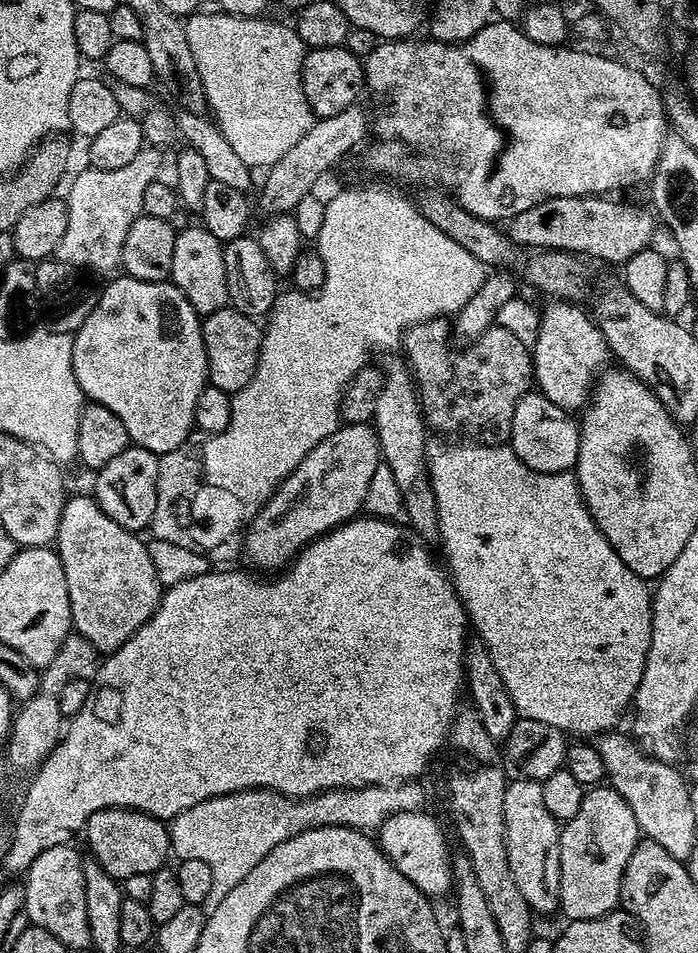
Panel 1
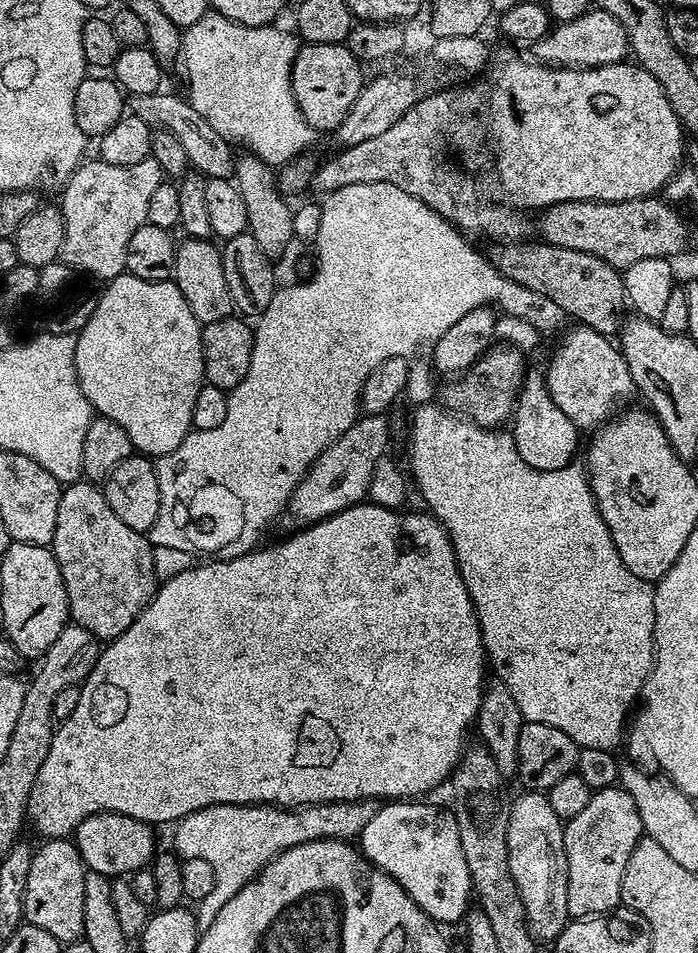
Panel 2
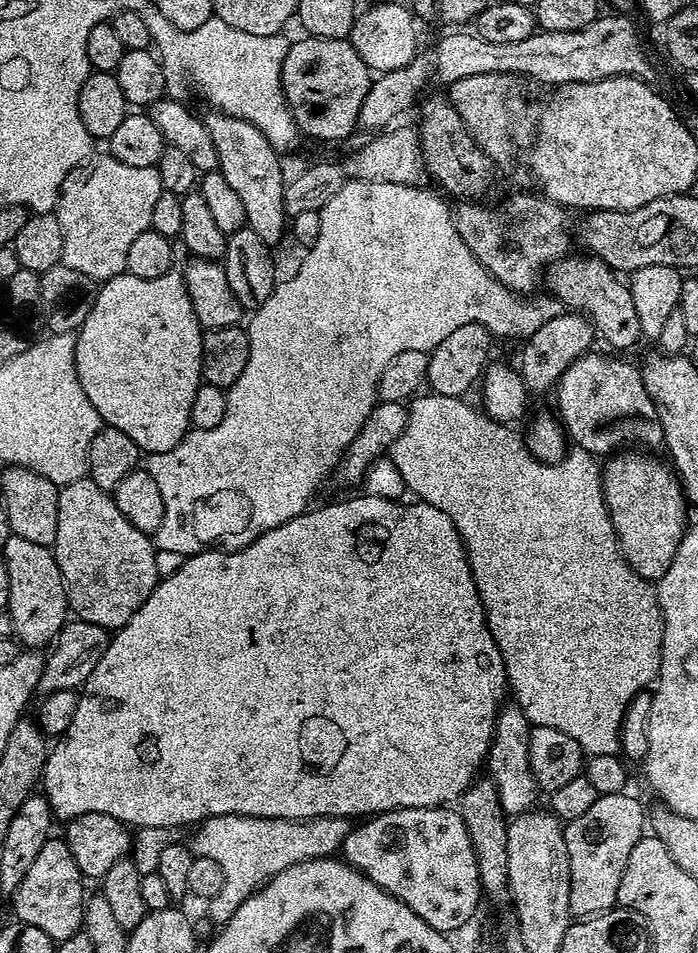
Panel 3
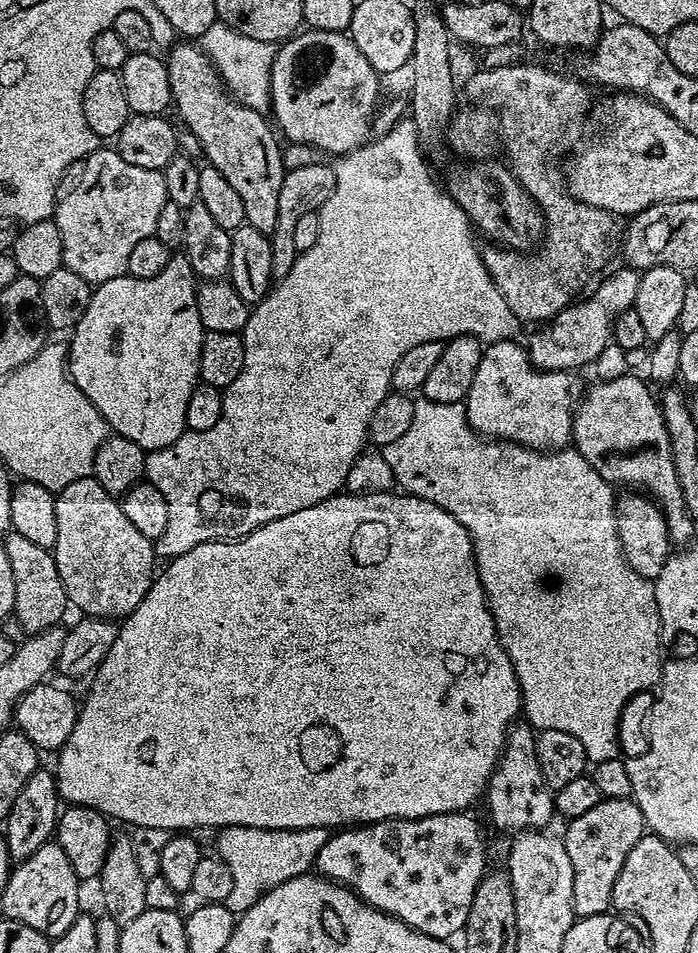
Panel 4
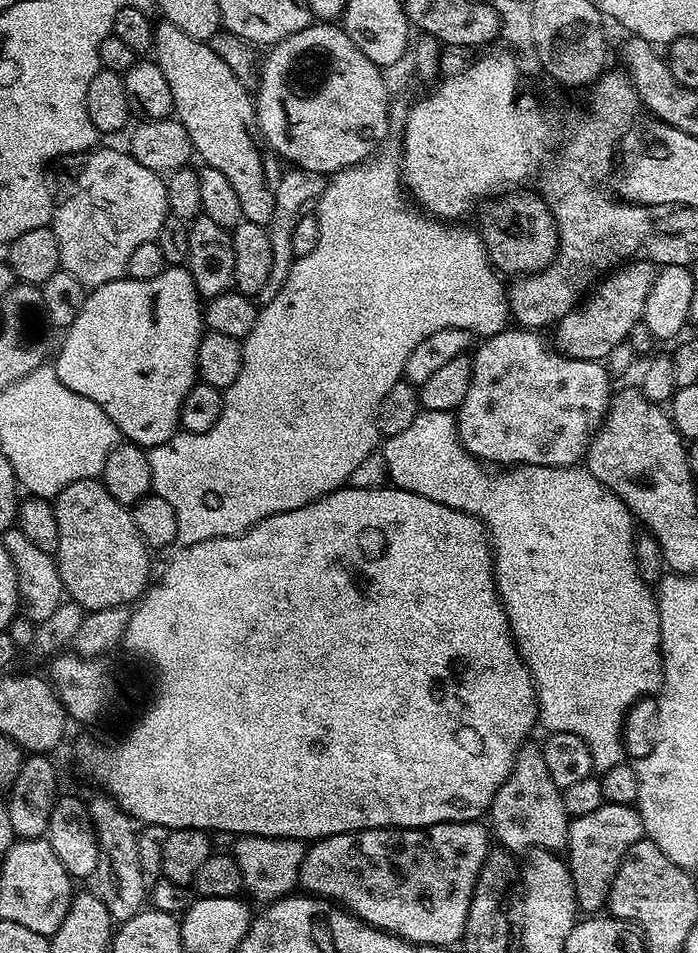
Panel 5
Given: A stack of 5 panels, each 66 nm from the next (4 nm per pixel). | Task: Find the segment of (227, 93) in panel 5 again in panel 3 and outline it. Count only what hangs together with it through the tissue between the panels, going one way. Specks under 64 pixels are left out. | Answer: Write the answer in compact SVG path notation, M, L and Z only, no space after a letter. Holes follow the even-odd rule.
M209 111L209 116L203 117L203 122L209 130L217 148L218 170L226 182L238 193L243 208L246 210L246 226L262 238L269 246L276 246L283 236L286 236L286 213L284 211L284 187L286 175L280 169L277 149L250 122L242 118L227 116L225 112Z

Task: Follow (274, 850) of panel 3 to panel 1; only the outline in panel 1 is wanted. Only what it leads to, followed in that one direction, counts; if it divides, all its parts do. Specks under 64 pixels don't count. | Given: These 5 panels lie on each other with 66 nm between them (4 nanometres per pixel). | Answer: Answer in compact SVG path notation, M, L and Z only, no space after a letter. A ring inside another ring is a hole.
M416 782L406 784L375 784L369 788L334 788L330 792L319 792L317 796L305 796L303 798L293 798L283 796L281 792L271 792L268 788L251 788L245 792L235 792L234 794L226 794L218 798L210 798L201 804L195 804L190 810L186 810L182 814L178 814L170 821L170 852L173 857L180 860L189 860L190 858L198 858L198 862L206 862L206 866L210 866L210 875L214 878L214 886L210 890L207 898L209 905L216 905L222 902L222 898L226 894L230 894L230 890L234 890L234 886L238 886L238 882L242 882L242 878L246 878L246 874L250 874L250 870L254 870L254 866L258 866L258 862L262 862L262 858L266 858L266 854L270 854L270 850L274 850L274 846L278 846L282 842L286 842L291 836L298 835L299 832L305 832L307 828L321 828L323 824L330 826L346 826L347 828L358 828L361 830L372 830L383 824L386 818L390 818L399 812L414 812L425 807L424 792L420 789L421 785Z

